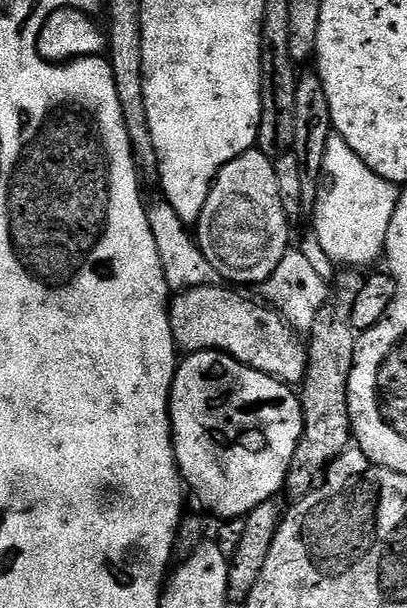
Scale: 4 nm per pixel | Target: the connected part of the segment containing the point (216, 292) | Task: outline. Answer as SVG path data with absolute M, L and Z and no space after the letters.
M203 285L180 291L170 301L169 318L178 349L185 354L220 350L280 382L304 383L309 356L302 335L285 321L280 312L271 313L268 305L260 301L248 302L233 290L236 289L226 285Z

